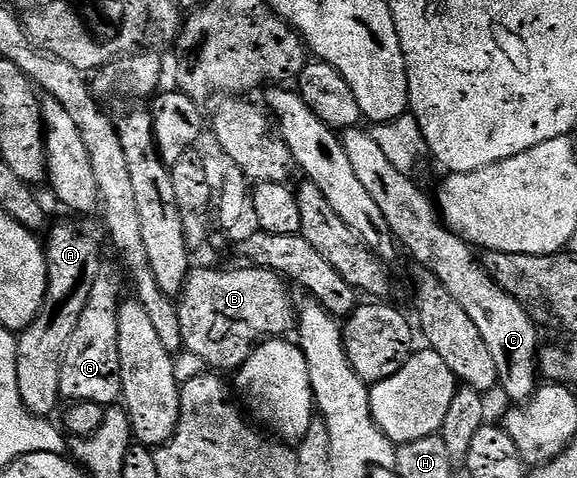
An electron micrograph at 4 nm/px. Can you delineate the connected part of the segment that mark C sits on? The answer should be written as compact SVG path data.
M351 129L340 135L344 153L348 153L348 161L356 177L364 184L364 189L368 189L369 196L384 213L391 233L403 248L406 246L407 253L414 258L413 262L429 269L448 293L460 301L476 329L480 329L480 337L484 337L496 361L498 382L511 399L509 402L514 405L527 403L540 386L540 342L538 327L530 320L531 312L486 272L480 259L474 256L477 255L475 248L446 226L435 200L431 196L429 199L410 180L413 178L407 172L396 169L396 165L388 161L369 130L362 130Z

